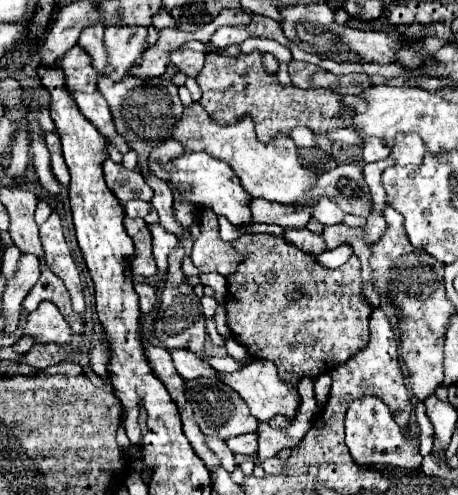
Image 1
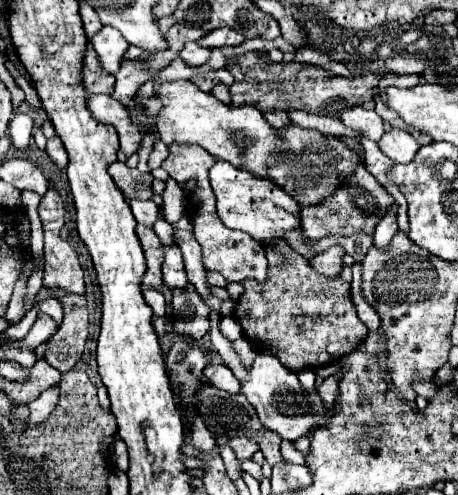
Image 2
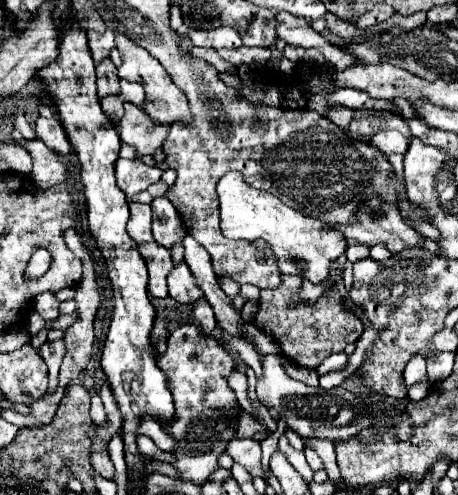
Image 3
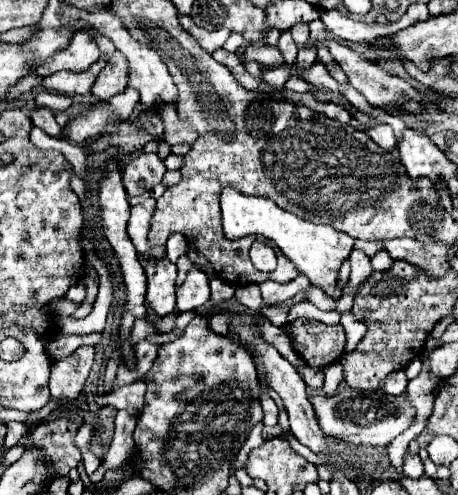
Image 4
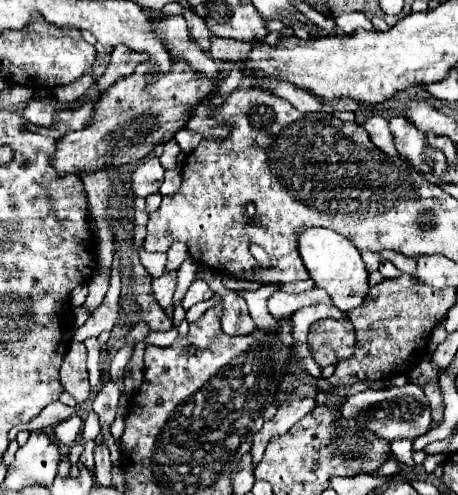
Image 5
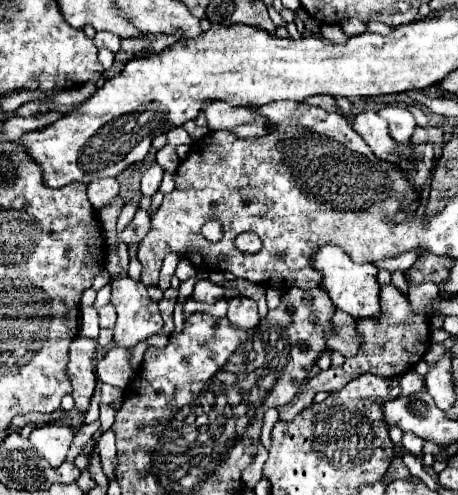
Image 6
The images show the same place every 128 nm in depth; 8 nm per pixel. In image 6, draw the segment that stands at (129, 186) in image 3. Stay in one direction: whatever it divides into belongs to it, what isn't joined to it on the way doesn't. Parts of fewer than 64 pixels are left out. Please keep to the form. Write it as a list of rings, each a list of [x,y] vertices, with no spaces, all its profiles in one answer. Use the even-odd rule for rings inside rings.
[[[158,164],[150,166],[144,172],[144,176],[142,176],[142,194],[144,196],[154,196],[154,192],[158,192],[160,182],[162,182],[162,174],[164,174],[164,170]]]

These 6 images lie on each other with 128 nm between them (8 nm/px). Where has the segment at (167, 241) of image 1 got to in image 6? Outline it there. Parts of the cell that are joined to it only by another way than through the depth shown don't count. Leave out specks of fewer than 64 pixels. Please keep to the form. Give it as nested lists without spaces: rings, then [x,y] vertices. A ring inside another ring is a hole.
[[[200,280],[192,292],[192,298],[194,300],[200,300],[200,302],[208,302],[208,304],[214,304],[216,300],[220,300],[224,296],[224,288],[222,286],[216,286],[212,284],[210,280]]]

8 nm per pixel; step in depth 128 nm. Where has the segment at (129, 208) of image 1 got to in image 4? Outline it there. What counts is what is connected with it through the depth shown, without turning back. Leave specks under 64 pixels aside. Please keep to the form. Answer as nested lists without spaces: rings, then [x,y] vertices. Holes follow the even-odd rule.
[[[146,198],[144,202],[132,206],[132,214],[128,220],[130,240],[134,242],[138,254],[142,254],[142,256],[164,256],[164,246],[150,246],[146,240],[154,208],[156,208],[156,200]]]

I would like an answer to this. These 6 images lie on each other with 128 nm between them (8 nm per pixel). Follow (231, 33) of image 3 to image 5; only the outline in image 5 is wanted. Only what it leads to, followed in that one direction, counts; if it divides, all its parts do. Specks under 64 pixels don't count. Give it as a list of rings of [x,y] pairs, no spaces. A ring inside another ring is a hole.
[[[172,4],[170,8],[162,8],[160,12],[164,12],[164,14],[182,14],[182,16],[186,18],[190,36],[192,36],[194,40],[198,40],[198,44],[200,44],[200,48],[204,48],[204,52],[210,50],[210,46],[212,46],[212,34],[210,34],[210,30],[206,28],[204,20],[200,20],[200,16],[196,16],[190,8],[184,8],[184,6],[180,6],[180,4]]]

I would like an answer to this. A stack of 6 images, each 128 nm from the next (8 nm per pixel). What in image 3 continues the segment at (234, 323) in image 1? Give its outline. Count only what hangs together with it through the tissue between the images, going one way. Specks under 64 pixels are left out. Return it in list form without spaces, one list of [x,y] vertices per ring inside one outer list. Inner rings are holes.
[[[282,274],[282,282],[278,288],[262,290],[254,324],[262,328],[266,334],[274,336],[274,342],[280,346],[280,356],[302,368],[314,370],[330,354],[344,352],[348,340],[350,344],[354,344],[360,338],[364,324],[358,320],[356,314],[346,310],[344,298],[340,296],[336,284],[330,288],[328,294],[322,294],[314,304],[300,302],[292,306],[292,296],[296,296],[300,288],[302,288],[300,276]]]

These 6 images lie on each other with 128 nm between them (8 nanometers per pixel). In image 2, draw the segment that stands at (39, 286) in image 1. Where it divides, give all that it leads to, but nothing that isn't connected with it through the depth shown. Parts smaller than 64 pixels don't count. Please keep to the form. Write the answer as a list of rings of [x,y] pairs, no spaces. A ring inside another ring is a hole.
[[[50,288],[50,290],[56,292],[56,298],[64,306],[64,322],[60,326],[60,332],[56,332],[54,338],[46,342],[44,358],[50,366],[58,368],[60,372],[66,372],[80,360],[88,338],[86,298],[70,294],[62,288]]]

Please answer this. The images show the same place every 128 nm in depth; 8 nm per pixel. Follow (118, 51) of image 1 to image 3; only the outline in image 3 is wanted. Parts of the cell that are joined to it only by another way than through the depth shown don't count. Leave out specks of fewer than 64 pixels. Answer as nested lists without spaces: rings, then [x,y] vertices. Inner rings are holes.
[[[108,28],[104,34],[88,30],[86,36],[88,36],[88,46],[90,46],[94,62],[100,62],[100,60],[108,58],[110,50],[116,48],[116,30],[114,28]]]

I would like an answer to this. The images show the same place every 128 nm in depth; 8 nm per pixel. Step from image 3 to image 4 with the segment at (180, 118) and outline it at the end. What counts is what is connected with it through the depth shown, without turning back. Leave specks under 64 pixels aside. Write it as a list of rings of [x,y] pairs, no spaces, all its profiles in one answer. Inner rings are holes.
[[[62,8],[64,12],[60,12],[62,20],[68,22],[68,20],[76,20],[76,18],[82,18],[86,22],[90,22],[92,26],[96,26],[104,36],[108,36],[116,50],[120,50],[126,60],[128,60],[128,86],[132,84],[136,90],[140,90],[140,100],[144,106],[156,106],[156,104],[172,104],[176,106],[178,102],[178,92],[176,92],[176,86],[172,82],[172,76],[168,74],[168,68],[164,64],[164,60],[158,56],[156,50],[140,44],[138,40],[134,40],[128,30],[122,26],[120,18],[116,18],[114,14],[110,14],[110,10],[104,10],[104,12],[78,12],[76,8]]]

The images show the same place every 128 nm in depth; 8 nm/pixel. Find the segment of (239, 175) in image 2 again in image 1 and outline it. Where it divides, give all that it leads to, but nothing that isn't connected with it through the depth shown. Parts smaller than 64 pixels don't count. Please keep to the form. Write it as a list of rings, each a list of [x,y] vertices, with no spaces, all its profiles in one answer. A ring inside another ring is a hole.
[[[186,152],[180,158],[174,158],[170,162],[164,162],[162,168],[168,172],[168,184],[178,190],[180,202],[190,202],[198,208],[212,208],[214,214],[226,216],[234,226],[246,224],[250,220],[250,208],[248,208],[248,192],[244,192],[238,176],[234,170],[224,164],[222,160],[216,160],[208,156],[206,152]],[[180,186],[188,188],[182,190]]]

